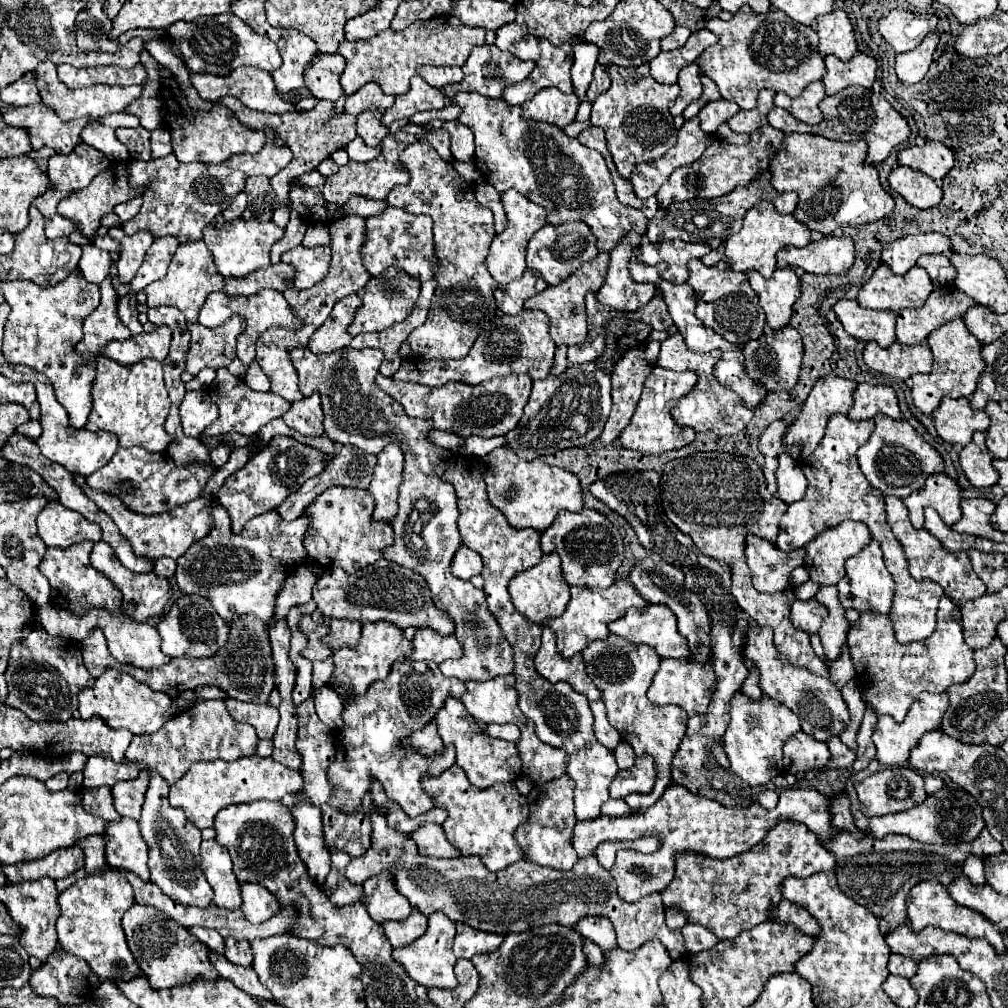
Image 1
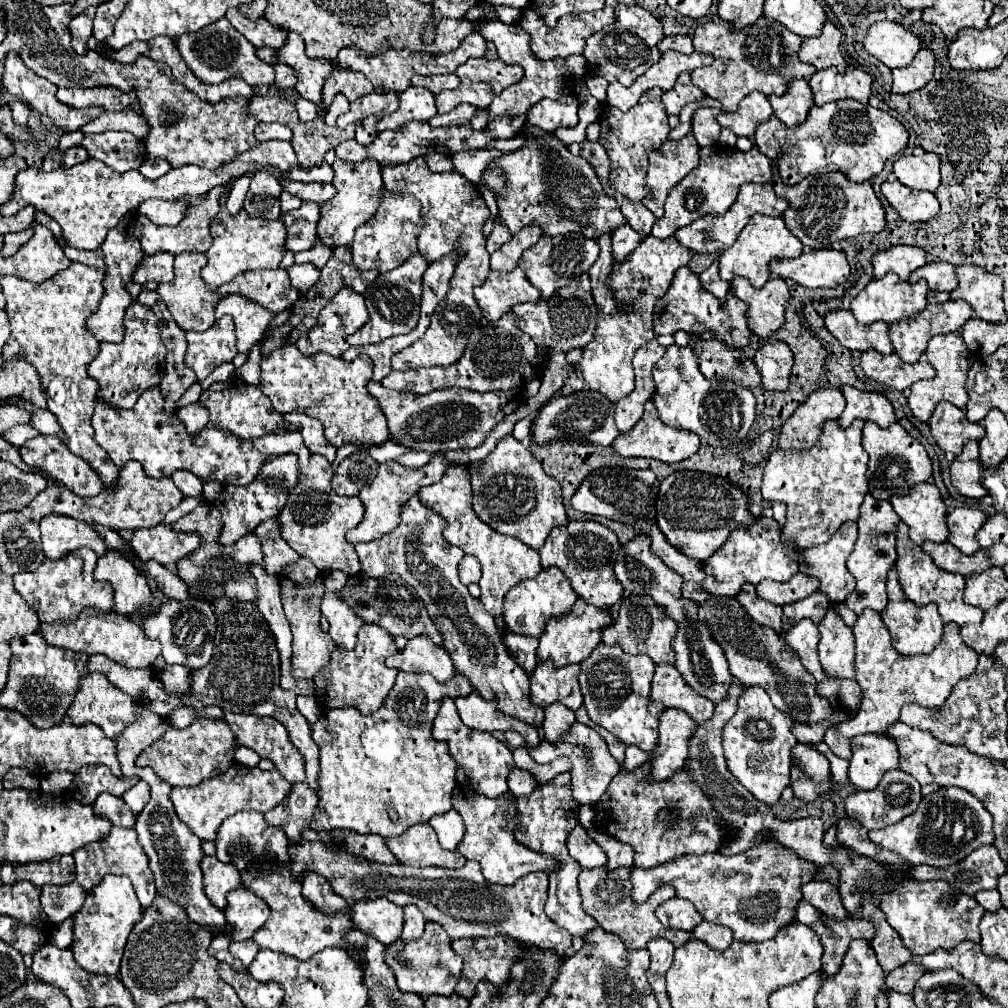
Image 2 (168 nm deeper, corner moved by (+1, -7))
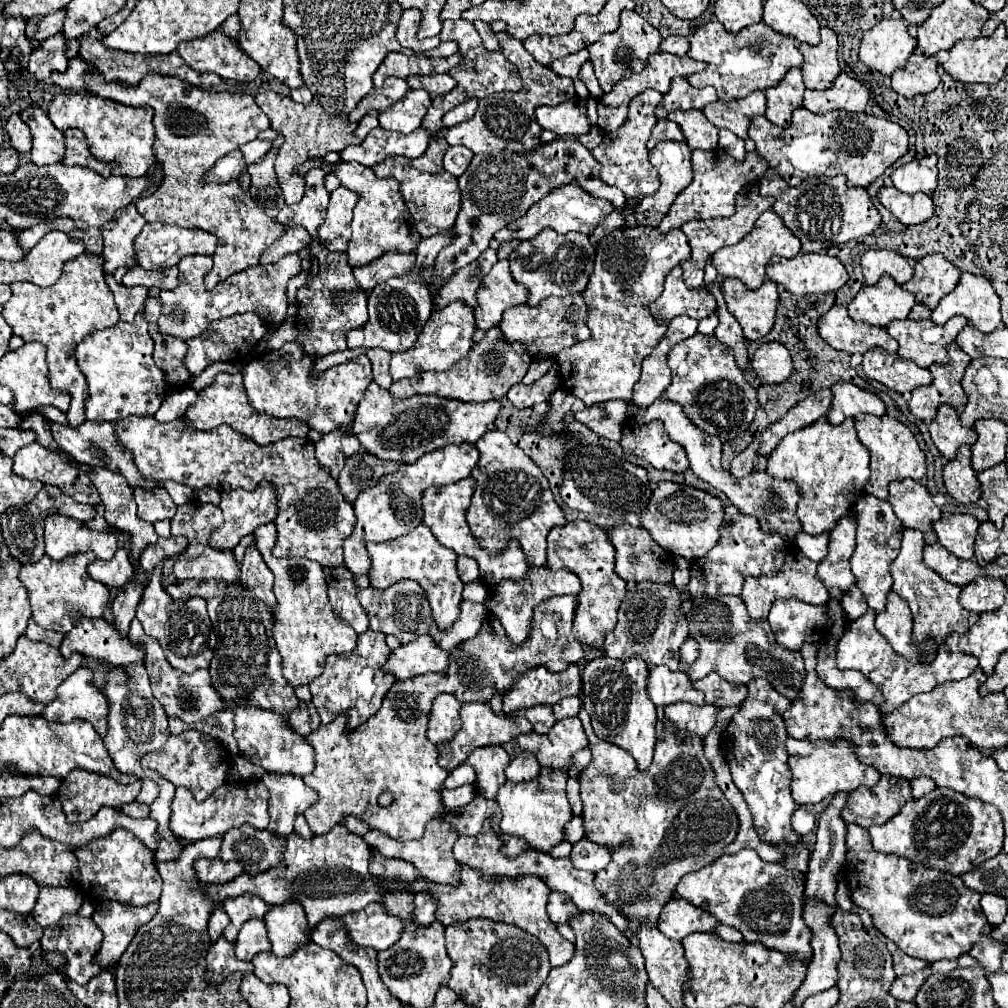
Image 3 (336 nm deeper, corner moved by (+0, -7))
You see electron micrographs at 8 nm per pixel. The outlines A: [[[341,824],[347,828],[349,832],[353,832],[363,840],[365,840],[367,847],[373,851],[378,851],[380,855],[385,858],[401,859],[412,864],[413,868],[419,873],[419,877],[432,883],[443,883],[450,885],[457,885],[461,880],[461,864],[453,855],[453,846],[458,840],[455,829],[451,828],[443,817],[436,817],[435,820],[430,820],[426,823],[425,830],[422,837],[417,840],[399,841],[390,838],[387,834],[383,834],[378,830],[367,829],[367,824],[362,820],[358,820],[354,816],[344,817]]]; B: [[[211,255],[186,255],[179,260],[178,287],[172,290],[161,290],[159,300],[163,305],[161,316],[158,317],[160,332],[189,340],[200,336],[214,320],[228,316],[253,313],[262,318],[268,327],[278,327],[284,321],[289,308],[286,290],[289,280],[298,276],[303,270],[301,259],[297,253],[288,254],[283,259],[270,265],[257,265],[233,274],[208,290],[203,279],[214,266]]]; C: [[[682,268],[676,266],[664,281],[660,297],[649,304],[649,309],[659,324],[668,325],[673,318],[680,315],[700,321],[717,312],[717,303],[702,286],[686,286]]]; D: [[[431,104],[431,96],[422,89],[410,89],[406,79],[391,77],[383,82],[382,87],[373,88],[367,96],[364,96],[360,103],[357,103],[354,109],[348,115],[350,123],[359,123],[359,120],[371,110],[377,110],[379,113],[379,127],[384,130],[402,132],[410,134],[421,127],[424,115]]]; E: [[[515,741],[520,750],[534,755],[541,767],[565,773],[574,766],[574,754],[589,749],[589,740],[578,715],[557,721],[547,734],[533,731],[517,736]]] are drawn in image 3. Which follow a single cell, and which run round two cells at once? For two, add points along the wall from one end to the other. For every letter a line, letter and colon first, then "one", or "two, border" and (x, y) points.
A: one
B: one
C: one
D: two, border (408, 90), (399, 100), (378, 112)
E: one

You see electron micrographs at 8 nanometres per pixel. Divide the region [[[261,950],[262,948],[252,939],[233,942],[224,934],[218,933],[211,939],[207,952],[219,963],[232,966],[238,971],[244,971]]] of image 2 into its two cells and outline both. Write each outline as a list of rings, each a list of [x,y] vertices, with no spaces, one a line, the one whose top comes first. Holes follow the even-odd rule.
[[[218,933],[211,939],[207,952],[212,958],[215,958],[219,963],[227,964],[234,967],[235,970],[244,971],[246,968],[239,961],[230,954],[230,939],[224,934]]]
[[[252,939],[244,940],[244,942],[230,941],[230,954],[232,954],[234,958],[238,958],[245,968],[251,964],[261,950],[262,948]]]

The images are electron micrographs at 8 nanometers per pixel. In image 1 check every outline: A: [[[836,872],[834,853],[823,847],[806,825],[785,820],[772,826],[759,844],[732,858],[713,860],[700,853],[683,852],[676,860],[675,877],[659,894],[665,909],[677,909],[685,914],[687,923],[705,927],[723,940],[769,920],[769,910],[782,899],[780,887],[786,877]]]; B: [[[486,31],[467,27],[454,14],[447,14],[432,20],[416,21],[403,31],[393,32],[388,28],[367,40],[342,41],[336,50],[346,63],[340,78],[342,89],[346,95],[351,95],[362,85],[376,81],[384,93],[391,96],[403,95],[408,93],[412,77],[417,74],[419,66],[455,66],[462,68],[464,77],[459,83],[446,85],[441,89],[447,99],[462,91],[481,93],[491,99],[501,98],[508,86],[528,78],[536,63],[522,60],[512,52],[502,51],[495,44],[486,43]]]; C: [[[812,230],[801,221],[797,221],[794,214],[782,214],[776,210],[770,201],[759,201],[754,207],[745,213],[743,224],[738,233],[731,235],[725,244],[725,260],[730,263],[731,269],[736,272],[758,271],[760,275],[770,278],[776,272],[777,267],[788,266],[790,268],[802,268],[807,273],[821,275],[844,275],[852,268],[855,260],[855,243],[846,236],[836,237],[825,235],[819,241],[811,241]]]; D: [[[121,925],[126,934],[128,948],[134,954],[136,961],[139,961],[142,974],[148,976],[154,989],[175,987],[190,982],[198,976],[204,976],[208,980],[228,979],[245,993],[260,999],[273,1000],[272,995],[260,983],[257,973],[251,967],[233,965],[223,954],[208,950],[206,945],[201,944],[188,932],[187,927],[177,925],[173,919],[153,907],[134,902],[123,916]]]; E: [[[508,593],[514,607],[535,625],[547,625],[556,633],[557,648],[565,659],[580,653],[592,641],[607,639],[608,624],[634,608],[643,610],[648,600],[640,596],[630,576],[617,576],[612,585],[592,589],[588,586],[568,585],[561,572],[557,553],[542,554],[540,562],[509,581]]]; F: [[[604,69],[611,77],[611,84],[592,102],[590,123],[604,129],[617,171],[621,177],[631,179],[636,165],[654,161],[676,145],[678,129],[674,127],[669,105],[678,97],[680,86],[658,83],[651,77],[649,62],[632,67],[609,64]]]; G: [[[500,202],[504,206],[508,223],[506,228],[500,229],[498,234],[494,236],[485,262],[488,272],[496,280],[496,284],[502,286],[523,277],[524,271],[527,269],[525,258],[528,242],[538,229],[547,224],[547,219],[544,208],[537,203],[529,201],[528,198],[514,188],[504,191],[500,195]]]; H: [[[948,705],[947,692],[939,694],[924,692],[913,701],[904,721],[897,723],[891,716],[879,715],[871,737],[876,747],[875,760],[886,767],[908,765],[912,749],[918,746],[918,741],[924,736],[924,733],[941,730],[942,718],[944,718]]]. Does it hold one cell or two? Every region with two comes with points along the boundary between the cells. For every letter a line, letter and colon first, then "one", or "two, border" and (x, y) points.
A: one
B: two, border (485, 43), (479, 44), (471, 50), (461, 65), (462, 67)
C: two, border (811, 242), (804, 246), (791, 244), (784, 246), (775, 255), (778, 266)
D: two, border (209, 950), (208, 959), (219, 977)
E: two, border (570, 585), (570, 595), (564, 609), (558, 616), (548, 618), (544, 623)
F: one
G: one
H: one

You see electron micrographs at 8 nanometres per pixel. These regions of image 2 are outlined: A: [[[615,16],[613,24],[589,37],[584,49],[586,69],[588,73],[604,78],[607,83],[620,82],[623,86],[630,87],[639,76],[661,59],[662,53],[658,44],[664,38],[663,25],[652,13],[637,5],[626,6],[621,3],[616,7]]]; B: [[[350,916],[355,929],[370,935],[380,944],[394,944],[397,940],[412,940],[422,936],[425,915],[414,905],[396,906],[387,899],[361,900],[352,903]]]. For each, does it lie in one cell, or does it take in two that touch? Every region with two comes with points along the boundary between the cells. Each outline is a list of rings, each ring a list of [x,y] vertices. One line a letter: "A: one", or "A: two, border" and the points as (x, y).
A: one
B: two, border (403, 907), (402, 923), (400, 939)

